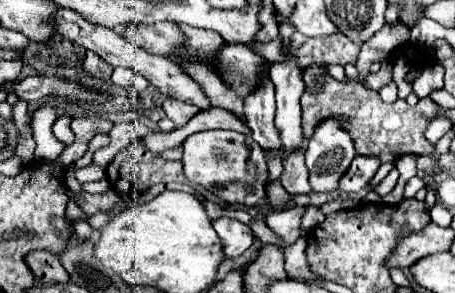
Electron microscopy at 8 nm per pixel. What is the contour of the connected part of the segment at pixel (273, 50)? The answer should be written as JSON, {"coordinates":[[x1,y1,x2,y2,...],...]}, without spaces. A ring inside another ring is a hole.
{"coordinates":[[277,37,277,39,273,39,271,43,249,43,249,47,253,49,253,51,257,51,259,55,263,55,267,61,279,61,279,59,283,59,283,55,281,55,281,39]]}

